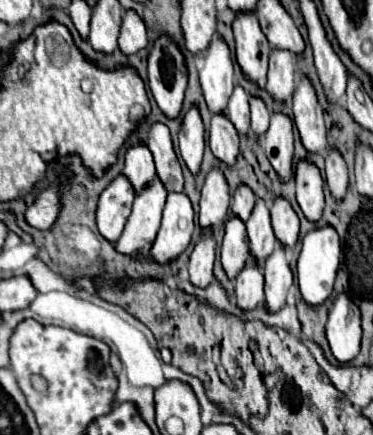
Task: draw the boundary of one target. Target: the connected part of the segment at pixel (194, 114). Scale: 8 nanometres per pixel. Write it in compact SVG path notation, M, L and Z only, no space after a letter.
M192 105L182 117L182 127L178 133L180 139L180 155L186 161L188 169L196 173L202 163L204 153L204 123L200 117L198 105Z

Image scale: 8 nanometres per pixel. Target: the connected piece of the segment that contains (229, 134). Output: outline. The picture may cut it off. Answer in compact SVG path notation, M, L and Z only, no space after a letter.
M214 113L212 115L212 125L210 125L210 149L214 151L214 155L228 163L234 165L236 157L238 157L238 133L236 127L232 125L232 121L228 121L228 117L224 113Z

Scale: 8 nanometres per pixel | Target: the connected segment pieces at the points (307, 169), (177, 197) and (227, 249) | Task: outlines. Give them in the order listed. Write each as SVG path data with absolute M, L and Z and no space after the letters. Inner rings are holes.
M302 159L296 163L294 173L296 173L296 199L302 211L306 219L318 221L324 209L324 193L322 193L324 181L320 171L312 161Z
M184 191L168 193L162 215L162 227L150 249L152 259L156 259L158 263L168 263L174 257L178 257L190 243L194 231L192 219L194 219L194 211L188 195Z
M232 215L224 227L226 233L224 233L224 243L222 243L222 265L230 279L236 277L244 269L246 259L250 257L248 235L244 233L244 229L246 225L236 215Z

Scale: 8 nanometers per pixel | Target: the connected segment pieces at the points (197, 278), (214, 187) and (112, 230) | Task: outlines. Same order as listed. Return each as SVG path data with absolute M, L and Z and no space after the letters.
M202 229L200 239L194 245L194 251L190 255L190 281L196 287L208 287L210 281L214 279L212 267L214 267L214 251L216 251L216 241L214 241L214 231L212 229Z
M212 167L206 175L202 197L200 197L200 225L216 227L230 209L230 189L224 173L218 167Z
M120 173L100 195L96 223L98 231L112 243L116 243L124 231L126 219L132 211L136 191L132 189L130 181Z

